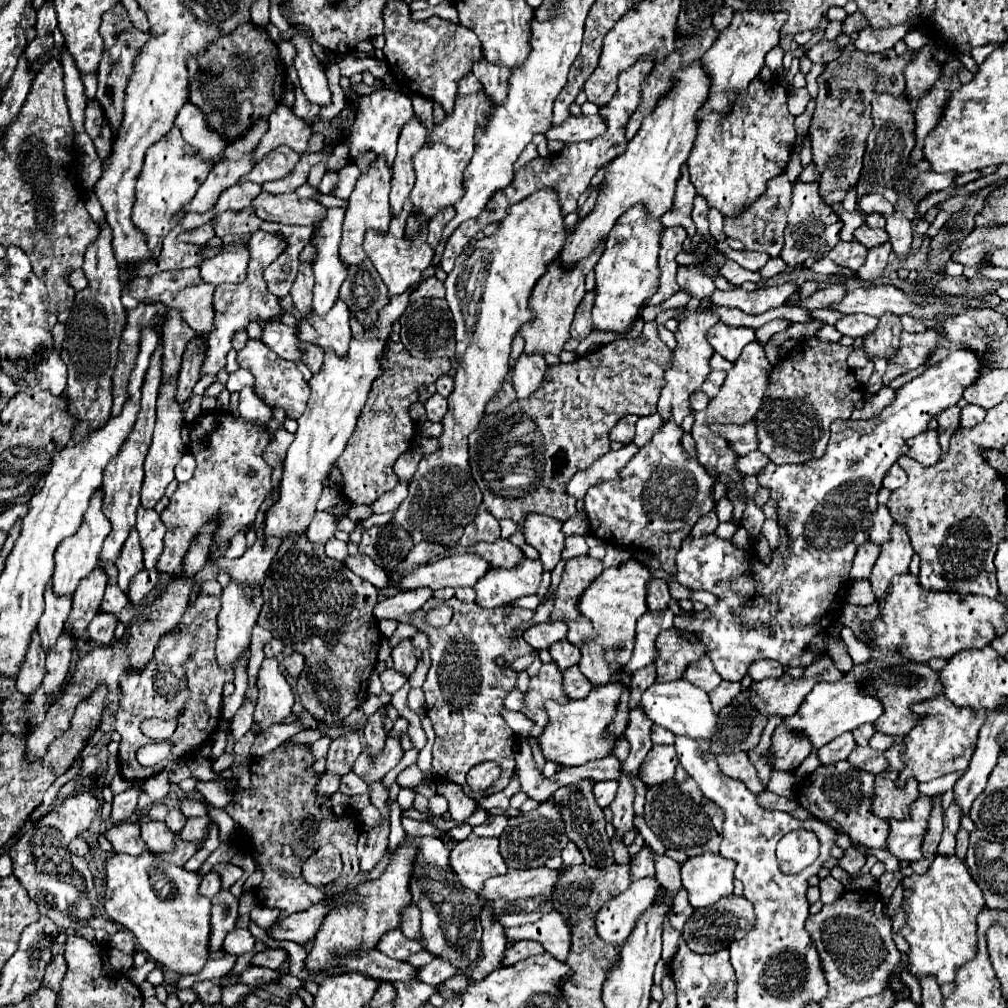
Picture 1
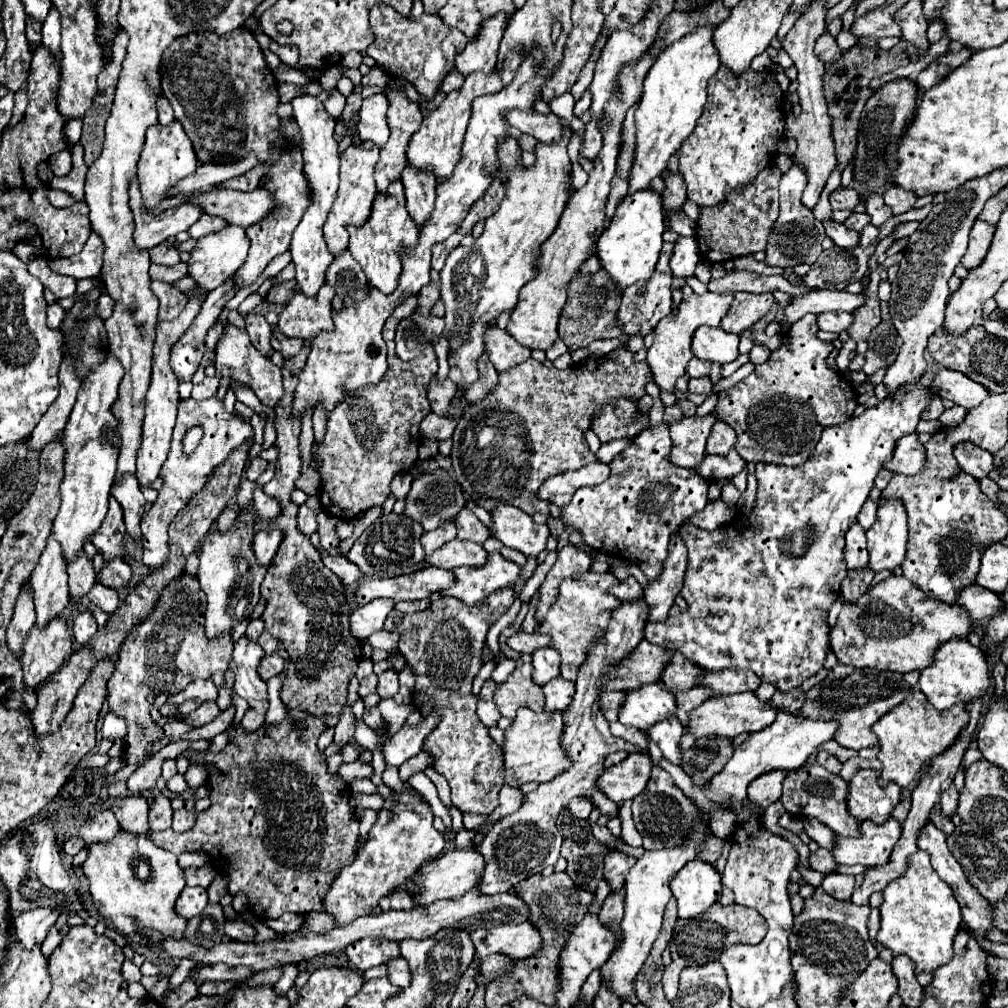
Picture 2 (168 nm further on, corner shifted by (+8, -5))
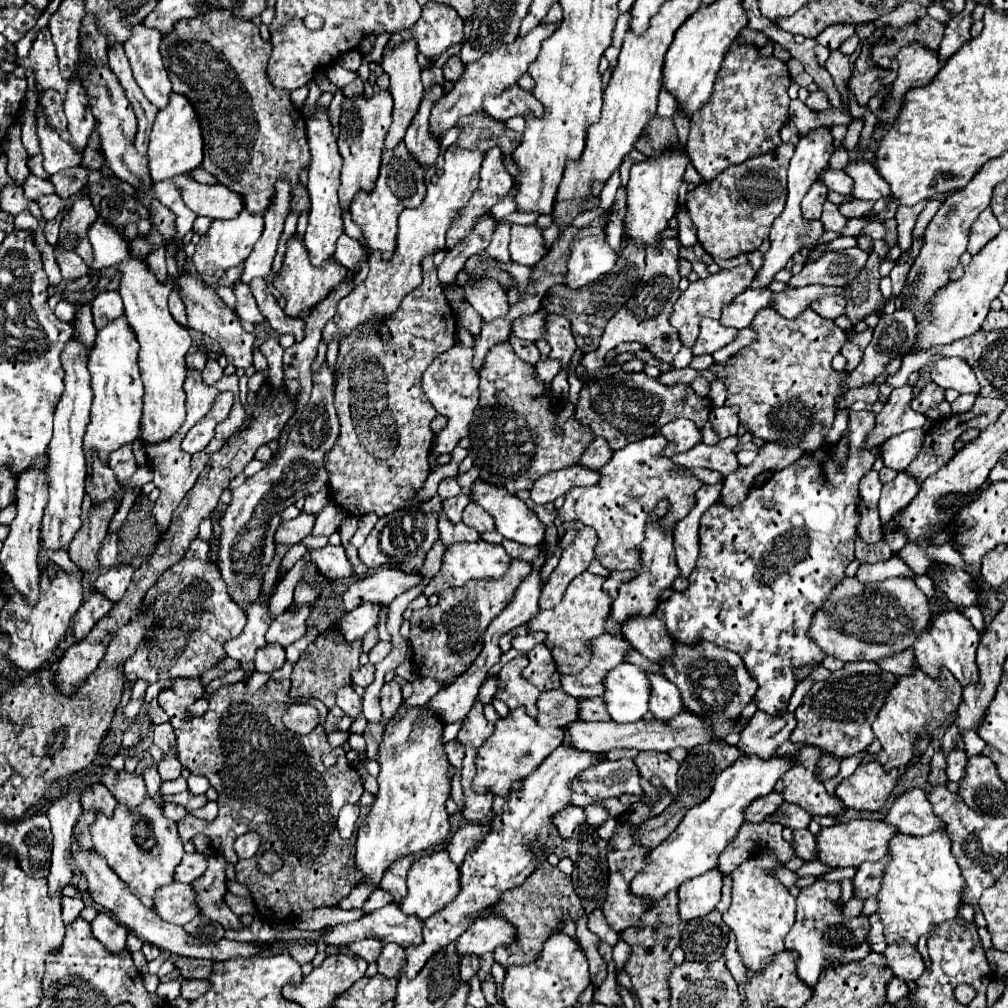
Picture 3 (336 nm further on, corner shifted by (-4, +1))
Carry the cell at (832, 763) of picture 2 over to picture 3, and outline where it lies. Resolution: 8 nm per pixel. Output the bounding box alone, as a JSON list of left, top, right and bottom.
[817,754,839,782]

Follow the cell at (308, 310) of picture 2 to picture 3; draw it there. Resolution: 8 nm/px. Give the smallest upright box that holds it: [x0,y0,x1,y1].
[273,236,347,316]

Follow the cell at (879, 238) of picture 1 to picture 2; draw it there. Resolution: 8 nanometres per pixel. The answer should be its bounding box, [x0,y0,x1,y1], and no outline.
[823,222,859,248]

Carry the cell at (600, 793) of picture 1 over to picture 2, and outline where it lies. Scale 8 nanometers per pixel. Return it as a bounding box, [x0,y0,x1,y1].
[567,796,595,820]

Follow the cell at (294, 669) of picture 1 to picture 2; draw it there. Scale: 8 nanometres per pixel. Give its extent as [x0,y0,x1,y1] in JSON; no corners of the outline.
[259,652,285,680]

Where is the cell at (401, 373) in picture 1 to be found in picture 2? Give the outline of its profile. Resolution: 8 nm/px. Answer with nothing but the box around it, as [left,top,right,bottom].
[313,296,437,520]

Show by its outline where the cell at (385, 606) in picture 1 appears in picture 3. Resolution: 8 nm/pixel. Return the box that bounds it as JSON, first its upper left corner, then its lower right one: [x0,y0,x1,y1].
[333,604,379,642]

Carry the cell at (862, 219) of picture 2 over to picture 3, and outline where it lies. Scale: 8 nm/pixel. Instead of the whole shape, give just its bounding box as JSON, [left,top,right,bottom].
[837,198,873,218]

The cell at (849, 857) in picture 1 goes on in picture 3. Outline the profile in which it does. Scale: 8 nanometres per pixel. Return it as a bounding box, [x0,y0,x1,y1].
[791,828,815,862]

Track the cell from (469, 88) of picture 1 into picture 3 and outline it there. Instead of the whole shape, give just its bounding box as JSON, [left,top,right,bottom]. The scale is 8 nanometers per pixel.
[443,56,465,82]

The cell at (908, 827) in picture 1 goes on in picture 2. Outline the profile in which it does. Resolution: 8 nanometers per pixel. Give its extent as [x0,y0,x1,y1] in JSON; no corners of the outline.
[833,818,903,866]

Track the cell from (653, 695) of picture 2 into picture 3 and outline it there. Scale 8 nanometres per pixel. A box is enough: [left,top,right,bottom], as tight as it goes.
[603,664,649,722]

